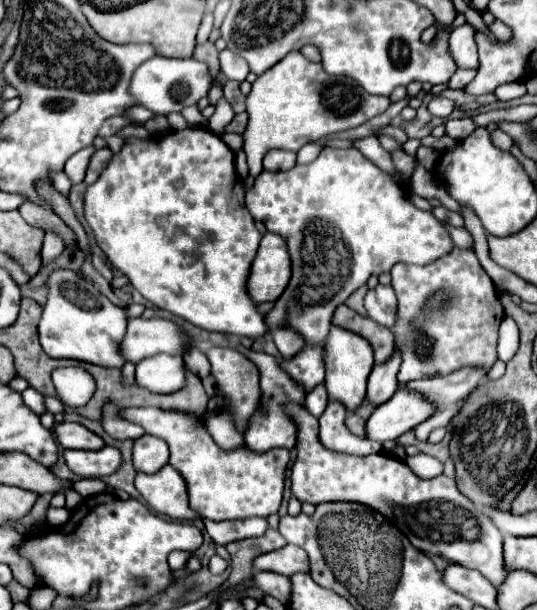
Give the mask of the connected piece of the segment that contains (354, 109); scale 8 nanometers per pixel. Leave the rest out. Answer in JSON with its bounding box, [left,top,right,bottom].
[243,52,389,176]

